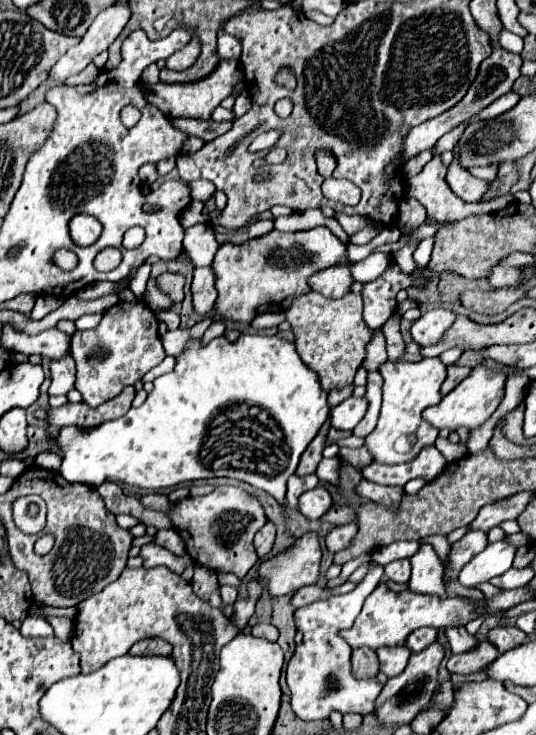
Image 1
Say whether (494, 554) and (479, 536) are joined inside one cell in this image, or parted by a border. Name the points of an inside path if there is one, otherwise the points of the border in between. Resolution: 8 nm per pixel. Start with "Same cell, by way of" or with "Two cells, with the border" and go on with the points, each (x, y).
Two cells, with the border (459, 574), (461, 569), (464, 569), (465, 565), (468, 565), (469, 561), (473, 560), (473, 557), (476, 557), (483, 549), (487, 548), (488, 543)

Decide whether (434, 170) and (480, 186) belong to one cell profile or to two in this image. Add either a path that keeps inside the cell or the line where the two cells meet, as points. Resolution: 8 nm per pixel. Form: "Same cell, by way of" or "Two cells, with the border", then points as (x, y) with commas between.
Two cells, with the border (446, 166), (445, 181), (447, 181), (451, 191), (468, 203), (480, 202)

